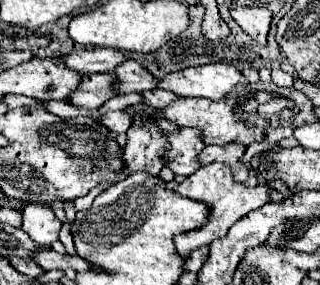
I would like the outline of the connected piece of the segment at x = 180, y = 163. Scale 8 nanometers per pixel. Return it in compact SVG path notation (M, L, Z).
M178 129L176 133L166 133L170 139L170 151L166 153L166 167L176 175L192 175L200 169L198 155L206 147L198 129Z

